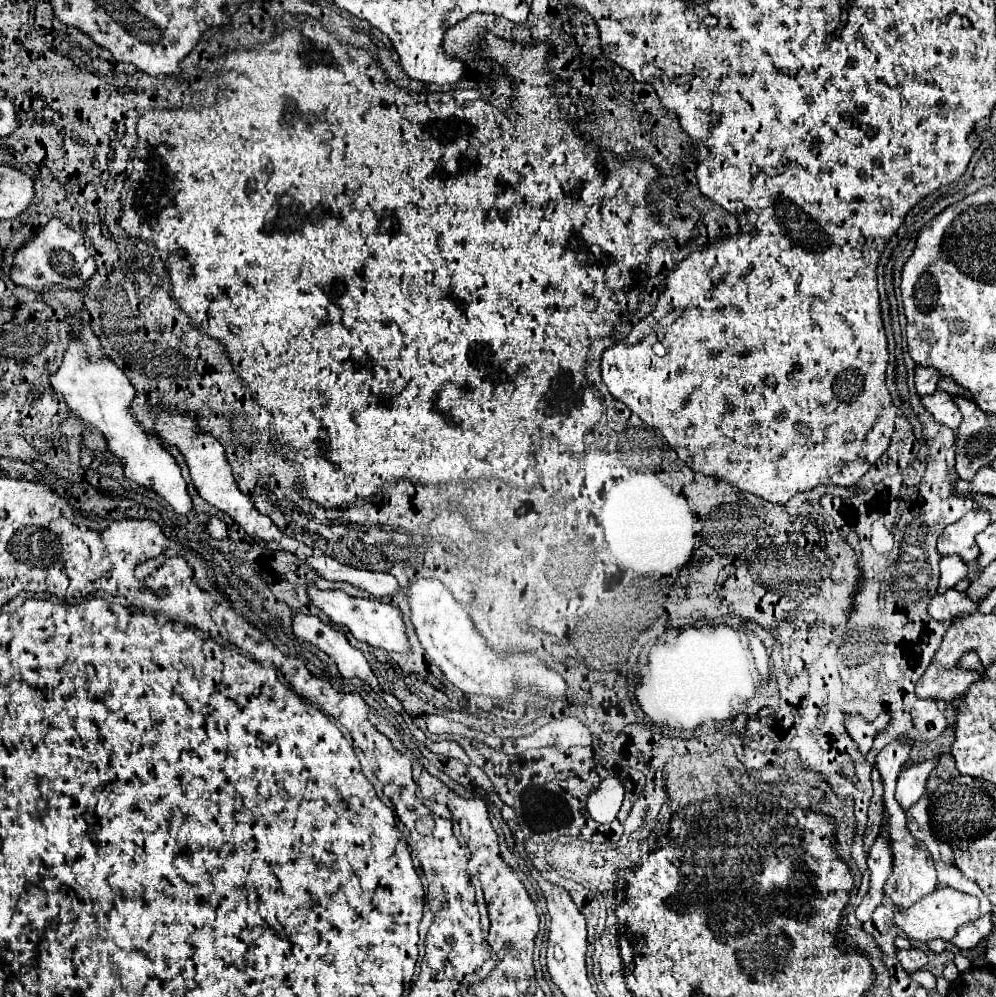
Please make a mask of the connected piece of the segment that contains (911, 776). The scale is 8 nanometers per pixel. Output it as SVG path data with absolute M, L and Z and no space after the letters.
M935 758L921 764L913 764L899 774L895 800L901 804L903 810L909 810L925 794L925 782L933 768L935 768Z

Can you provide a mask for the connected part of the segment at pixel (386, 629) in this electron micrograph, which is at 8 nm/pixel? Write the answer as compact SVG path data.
M313 582L307 584L307 596L311 600L311 606L323 610L331 622L345 626L357 640L367 642L369 646L381 648L391 654L395 654L395 652L411 654L411 644L405 634L405 622L403 622L399 608L385 604L377 598L355 598L355 596L345 594L343 590L321 590Z

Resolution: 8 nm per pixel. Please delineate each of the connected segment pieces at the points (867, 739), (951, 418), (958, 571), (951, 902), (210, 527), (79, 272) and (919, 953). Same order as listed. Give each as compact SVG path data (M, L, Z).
M887 714L877 716L877 720L875 720L873 724L865 724L865 720L859 718L859 716L847 718L847 730L851 732L851 738L859 744L859 750L861 750L863 754L867 754L867 752L871 750L875 732L883 730L885 726L887 726Z
M937 390L933 394L927 394L927 396L923 396L923 404L935 416L937 422L941 422L949 428L959 428L959 424L963 422L959 406L953 402L953 396L949 392Z
M955 554L941 558L941 582L937 592L945 592L953 588L959 580L965 580L969 574L969 566Z
M937 888L931 896L915 902L909 910L899 910L895 908L895 918L893 922L913 940L921 940L921 942L929 942L933 938L941 938L941 940L953 940L957 936L959 926L969 924L973 920L979 920L979 898L977 896L969 896L965 892L959 892L955 888Z
M217 516L207 518L207 522L203 524L203 528L205 528L205 532L207 532L211 538L215 538L215 540L225 540L225 538L229 538L229 526L227 526L221 518L217 518Z
M53 218L31 236L13 256L9 278L25 288L41 292L47 284L65 284L69 288L81 288L95 272L95 260L83 244L83 236L73 232L67 224Z
M911 948L911 950L897 950L897 958L901 960L901 966L907 970L907 972L915 972L915 970L921 970L925 968L927 964L927 954L919 948Z

